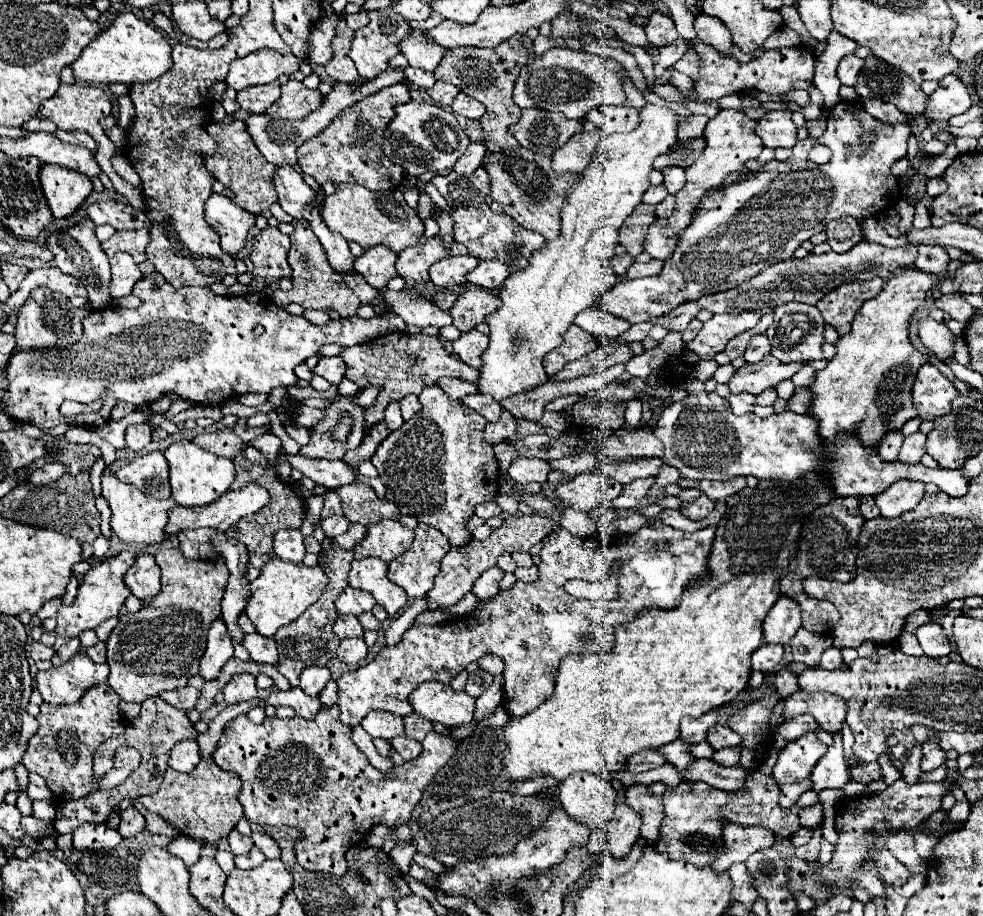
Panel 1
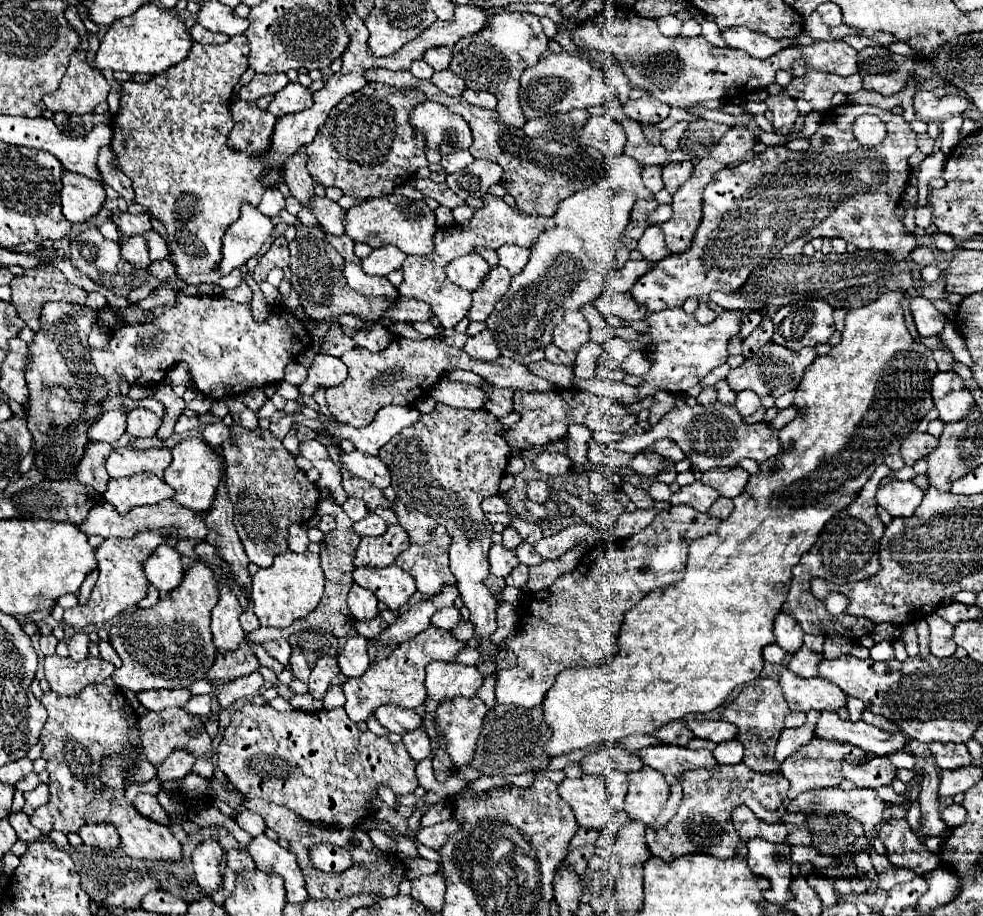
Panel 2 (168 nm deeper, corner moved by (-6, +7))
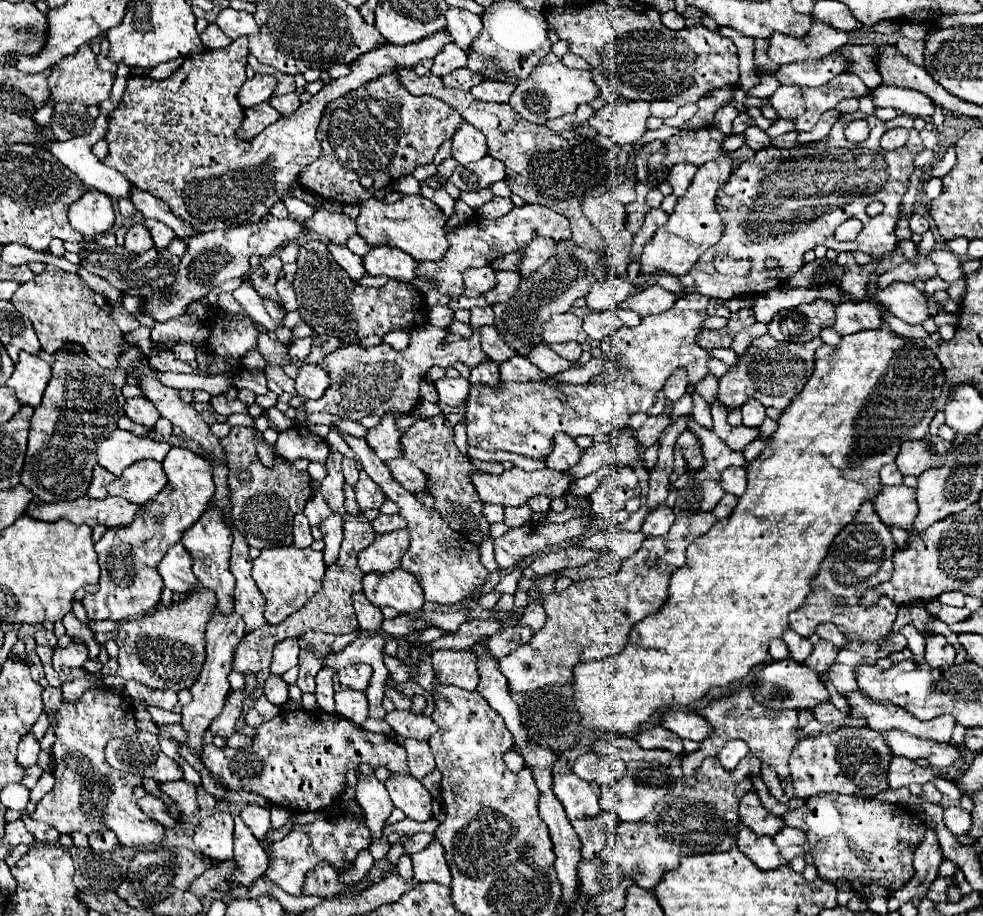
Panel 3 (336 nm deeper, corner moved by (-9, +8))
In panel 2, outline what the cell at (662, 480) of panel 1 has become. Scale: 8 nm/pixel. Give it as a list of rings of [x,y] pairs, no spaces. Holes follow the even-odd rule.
[[[645,451],[645,453],[637,453],[629,467],[635,469],[637,473],[641,473],[641,475],[653,475],[653,477],[655,477],[655,475],[659,475],[661,471],[667,469],[667,463],[665,463],[663,457]]]

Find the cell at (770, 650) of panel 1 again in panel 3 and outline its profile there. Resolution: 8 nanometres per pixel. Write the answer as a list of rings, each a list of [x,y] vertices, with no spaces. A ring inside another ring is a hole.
[[[778,638],[778,640],[772,640],[768,654],[770,654],[774,660],[784,660],[784,658],[788,658],[788,656],[790,656],[790,652],[788,652],[786,644],[784,644],[780,638]]]

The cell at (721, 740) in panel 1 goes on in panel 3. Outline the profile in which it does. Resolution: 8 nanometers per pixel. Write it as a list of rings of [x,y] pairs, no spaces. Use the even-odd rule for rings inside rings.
[[[672,708],[666,710],[666,714],[662,716],[662,726],[678,734],[680,738],[688,738],[696,742],[702,742],[712,732],[710,724],[704,718],[700,718],[696,712],[682,712]]]

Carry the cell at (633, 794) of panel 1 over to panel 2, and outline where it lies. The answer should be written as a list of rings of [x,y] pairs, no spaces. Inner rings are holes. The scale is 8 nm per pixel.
[[[643,767],[637,773],[629,773],[629,793],[625,797],[625,811],[631,819],[639,819],[645,825],[653,825],[663,811],[663,805],[669,799],[669,783],[653,767]]]

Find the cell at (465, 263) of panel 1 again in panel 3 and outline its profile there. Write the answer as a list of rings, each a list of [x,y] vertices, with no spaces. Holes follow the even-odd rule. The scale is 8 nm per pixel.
[[[482,266],[482,268],[470,268],[468,272],[464,272],[464,286],[472,288],[480,294],[492,290],[496,286],[496,276],[494,270],[490,266]]]

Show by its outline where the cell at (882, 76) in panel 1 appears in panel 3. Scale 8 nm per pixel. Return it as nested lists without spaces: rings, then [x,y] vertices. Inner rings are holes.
[[[844,44],[842,48],[838,48],[838,52],[846,60],[846,72],[856,74],[870,90],[882,84],[880,74],[876,72],[876,64],[872,64],[876,56],[876,46]]]

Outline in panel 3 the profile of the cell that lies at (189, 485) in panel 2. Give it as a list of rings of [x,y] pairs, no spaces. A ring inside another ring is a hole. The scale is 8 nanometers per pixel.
[[[174,446],[162,460],[162,468],[166,472],[168,484],[160,492],[160,496],[142,504],[136,512],[136,520],[130,526],[106,530],[106,534],[96,542],[98,564],[102,568],[100,590],[96,594],[86,594],[82,600],[82,606],[86,608],[90,620],[120,622],[126,618],[140,618],[152,614],[160,604],[160,594],[164,588],[162,578],[156,570],[160,560],[164,558],[164,552],[172,544],[180,542],[184,530],[200,518],[200,514],[208,506],[208,500],[212,500],[214,496],[212,464],[202,456],[186,448]]]

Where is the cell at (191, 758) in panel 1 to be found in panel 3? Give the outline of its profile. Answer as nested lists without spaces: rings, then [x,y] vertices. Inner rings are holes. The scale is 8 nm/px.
[[[138,730],[130,736],[124,736],[124,738],[112,738],[106,746],[106,762],[120,772],[132,772],[142,778],[152,778],[156,782],[182,780],[182,768],[172,758],[168,758],[166,754],[160,752],[158,736],[144,732],[144,730]]]

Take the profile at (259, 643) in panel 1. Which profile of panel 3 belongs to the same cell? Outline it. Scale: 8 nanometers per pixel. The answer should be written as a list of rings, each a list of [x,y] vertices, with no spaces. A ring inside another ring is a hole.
[[[296,638],[282,640],[274,648],[274,662],[270,666],[270,672],[282,676],[286,670],[290,670],[292,666],[298,664],[298,654],[300,654],[300,646],[298,646]]]

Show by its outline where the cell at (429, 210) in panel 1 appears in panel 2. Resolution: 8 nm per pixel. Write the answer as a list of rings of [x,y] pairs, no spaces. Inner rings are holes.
[[[429,177],[427,179],[417,179],[413,183],[425,197],[431,197],[435,199],[439,205],[445,205],[449,209],[457,207],[457,205],[463,205],[463,199],[457,197],[445,183],[433,183]]]

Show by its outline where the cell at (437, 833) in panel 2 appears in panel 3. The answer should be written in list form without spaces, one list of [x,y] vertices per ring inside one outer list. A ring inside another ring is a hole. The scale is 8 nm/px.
[[[414,834],[410,836],[402,846],[404,846],[404,852],[406,854],[414,854],[414,852],[420,852],[428,846],[428,842],[432,842],[432,834]]]

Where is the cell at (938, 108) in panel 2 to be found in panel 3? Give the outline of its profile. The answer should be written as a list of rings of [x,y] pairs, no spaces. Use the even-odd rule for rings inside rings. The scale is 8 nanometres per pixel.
[[[880,84],[876,90],[870,90],[868,96],[874,100],[876,108],[894,108],[914,118],[928,118],[934,114],[932,102],[922,92],[910,88]]]

